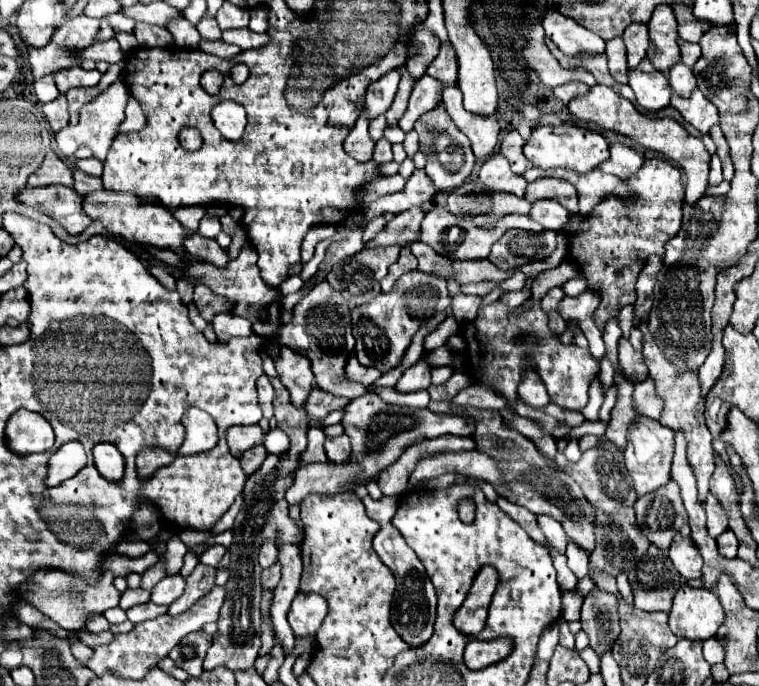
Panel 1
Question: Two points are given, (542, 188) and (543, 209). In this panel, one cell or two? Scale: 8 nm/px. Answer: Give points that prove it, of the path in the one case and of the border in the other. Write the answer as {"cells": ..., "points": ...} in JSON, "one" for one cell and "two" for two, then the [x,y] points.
{"cells":"two","points":[[532,204],[537,202],[537,200],[556,200],[557,202],[560,202],[565,208],[567,208],[567,210],[572,215]]}

